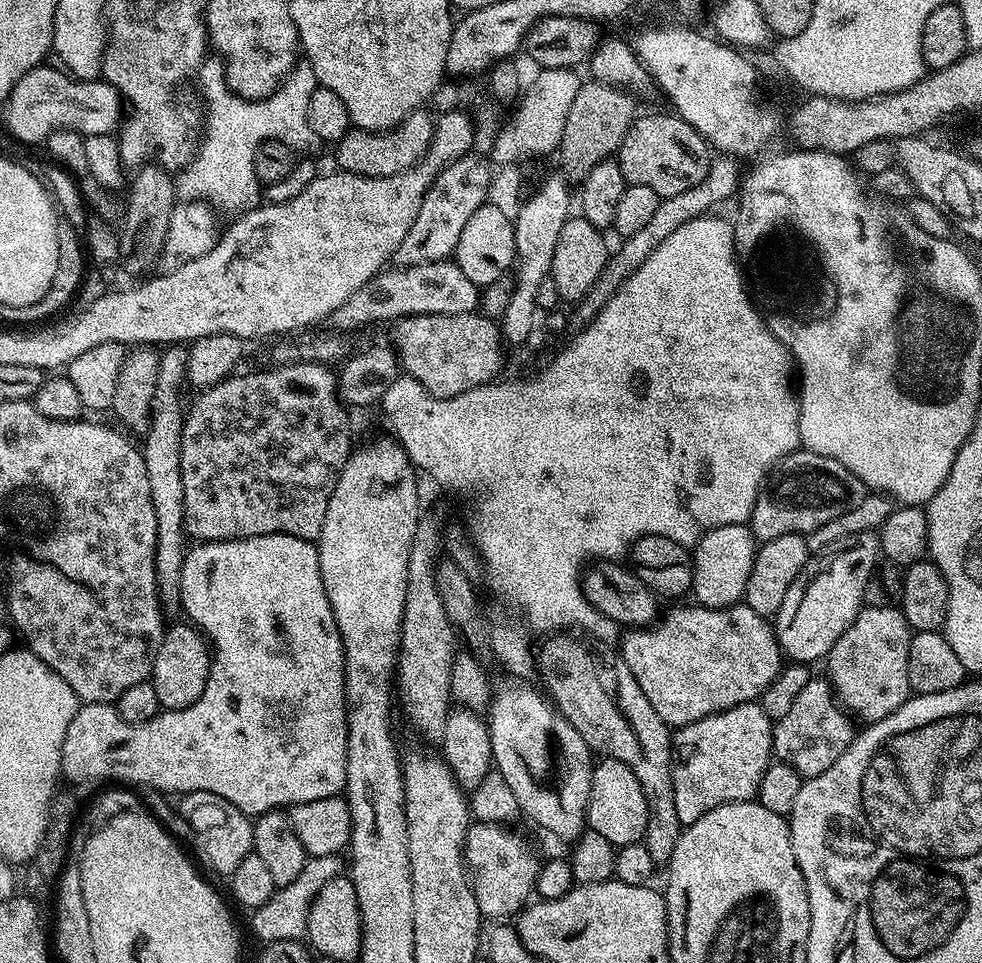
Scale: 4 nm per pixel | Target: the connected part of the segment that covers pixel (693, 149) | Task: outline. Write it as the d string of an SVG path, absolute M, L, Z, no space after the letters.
M656 112L653 116L637 115L630 130L626 130L626 138L622 138L622 146L618 153L618 163L625 181L628 184L650 186L650 190L654 190L661 198L682 194L682 190L690 190L690 186L698 186L698 182L706 178L713 159L708 141L698 134L698 130L694 130L694 126L690 126L678 115L667 116L664 112Z

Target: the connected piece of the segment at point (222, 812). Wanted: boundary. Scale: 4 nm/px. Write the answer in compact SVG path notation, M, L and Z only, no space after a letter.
M185 792L179 797L180 816L192 831L192 844L200 855L199 863L213 868L218 875L230 878L242 863L242 858L253 855L253 821L234 802L218 798L213 792Z

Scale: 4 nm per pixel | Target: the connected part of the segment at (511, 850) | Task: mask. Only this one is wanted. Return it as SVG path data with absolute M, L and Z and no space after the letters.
M479 822L469 823L468 833L466 834L466 842L464 843L464 865L468 867L468 881L472 884L472 889L474 890L474 898L478 902L478 910L480 911L481 917L487 918L488 916L492 922L504 922L504 920L509 916L509 918L515 917L517 913L521 911L533 899L536 890L536 876L540 873L540 864L538 859L536 860L536 852L532 848L527 848L522 841L516 836L511 836L508 833L509 829L507 827L498 824L481 824Z

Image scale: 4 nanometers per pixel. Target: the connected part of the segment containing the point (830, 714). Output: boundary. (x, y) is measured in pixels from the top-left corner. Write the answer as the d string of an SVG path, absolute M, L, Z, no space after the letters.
M809 678L806 687L798 693L790 714L775 721L772 755L779 763L793 768L802 778L817 776L830 770L830 766L842 758L842 754L856 739L858 732L852 729L852 724L853 717L838 703L831 683L824 678Z

